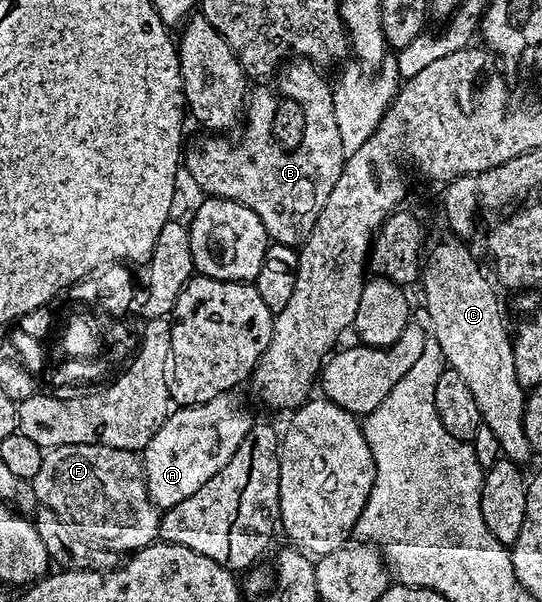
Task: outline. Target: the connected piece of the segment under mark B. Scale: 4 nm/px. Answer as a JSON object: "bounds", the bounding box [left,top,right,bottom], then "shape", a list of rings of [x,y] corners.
{"bounds":[183,59,346,247],"shape":[[[293,59],[288,63],[282,64],[279,72],[276,74],[275,82],[277,81],[277,89],[286,97],[287,100],[293,101],[293,125],[297,128],[297,142],[294,143],[290,149],[284,149],[281,146],[281,141],[277,138],[277,97],[269,89],[252,90],[251,96],[247,101],[247,108],[244,112],[243,128],[245,130],[241,133],[241,138],[238,139],[237,145],[233,141],[228,141],[228,136],[225,135],[205,135],[201,137],[193,146],[186,148],[183,153],[183,169],[184,172],[189,172],[188,180],[195,184],[205,197],[222,197],[225,201],[237,201],[240,205],[251,207],[251,211],[255,211],[255,215],[259,215],[259,219],[263,223],[263,227],[269,232],[270,242],[278,245],[291,245],[294,247],[300,246],[311,235],[311,231],[317,226],[319,219],[319,211],[323,211],[323,203],[327,203],[327,195],[331,195],[331,191],[335,188],[335,182],[339,179],[339,175],[345,166],[346,154],[343,149],[343,142],[339,139],[339,126],[335,123],[335,107],[332,106],[333,90],[330,82],[325,82],[325,77],[321,73],[322,70],[318,68],[312,61],[304,59]]]}

